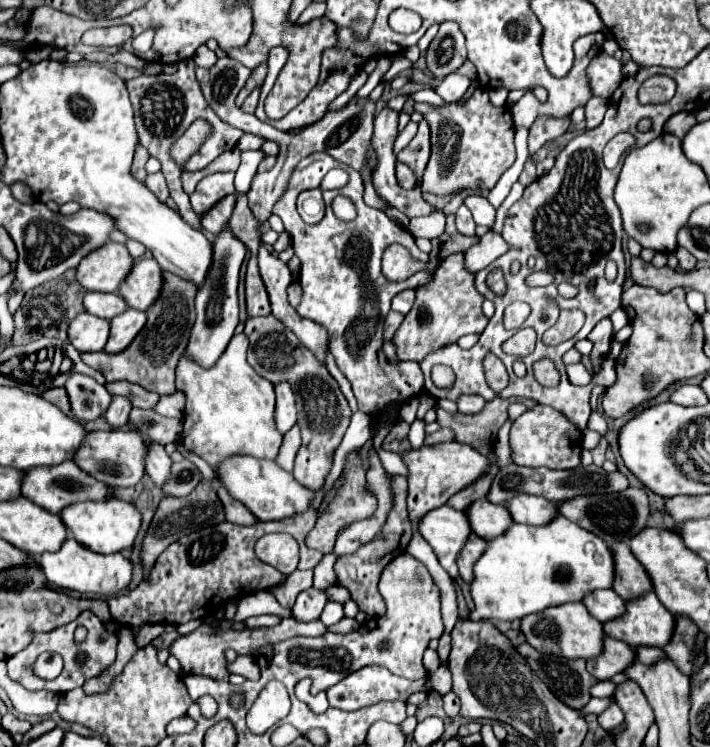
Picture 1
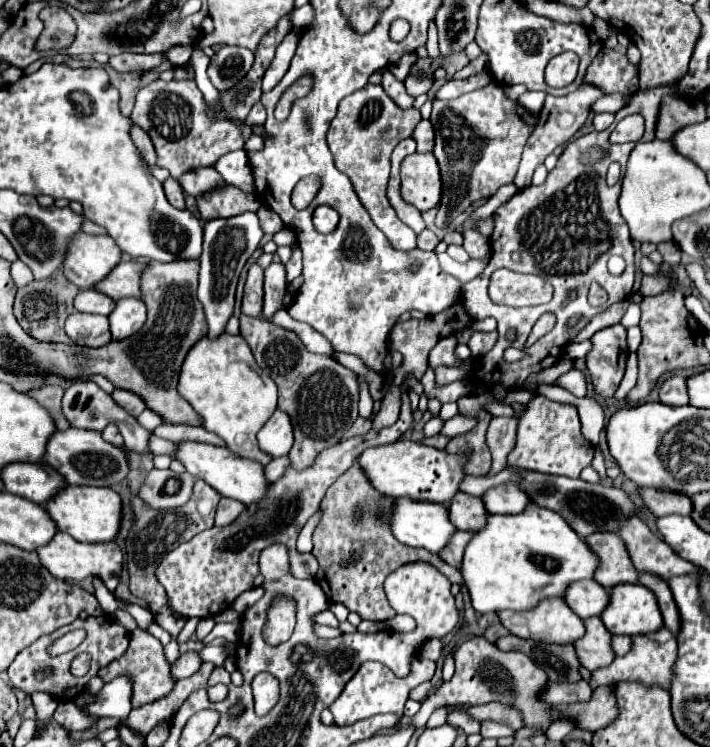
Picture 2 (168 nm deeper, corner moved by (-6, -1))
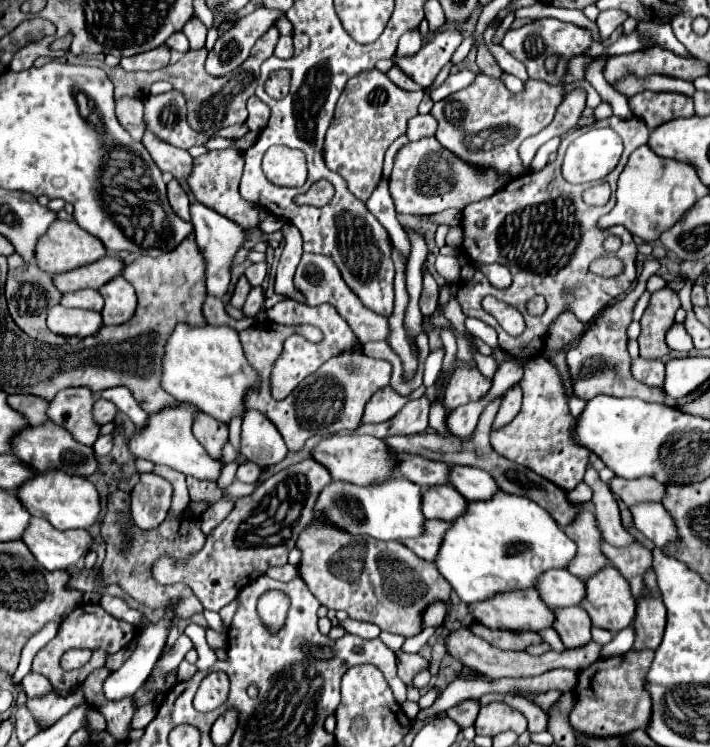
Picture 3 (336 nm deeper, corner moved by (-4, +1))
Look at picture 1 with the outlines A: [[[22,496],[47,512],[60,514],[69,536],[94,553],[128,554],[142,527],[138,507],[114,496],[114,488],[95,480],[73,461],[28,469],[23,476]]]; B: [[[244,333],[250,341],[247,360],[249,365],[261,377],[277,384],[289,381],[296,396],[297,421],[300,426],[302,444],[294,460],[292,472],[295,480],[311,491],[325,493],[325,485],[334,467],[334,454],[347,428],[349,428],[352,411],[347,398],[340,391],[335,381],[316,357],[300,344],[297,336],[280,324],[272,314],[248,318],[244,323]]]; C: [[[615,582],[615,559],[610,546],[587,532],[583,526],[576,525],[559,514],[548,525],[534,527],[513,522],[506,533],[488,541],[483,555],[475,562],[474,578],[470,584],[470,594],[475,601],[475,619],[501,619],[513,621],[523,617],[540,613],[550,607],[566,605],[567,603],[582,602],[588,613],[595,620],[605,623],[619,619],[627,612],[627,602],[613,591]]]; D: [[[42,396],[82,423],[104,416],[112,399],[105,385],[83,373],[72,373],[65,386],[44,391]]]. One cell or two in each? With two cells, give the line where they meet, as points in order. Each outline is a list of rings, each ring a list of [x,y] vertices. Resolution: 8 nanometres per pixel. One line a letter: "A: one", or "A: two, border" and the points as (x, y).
A: two, border (113, 496), (102, 500), (82, 500), (68, 504), (60, 513)
B: one
C: two, border (611, 588), (595, 589), (589, 592), (582, 599), (582, 602)
D: two, border (64, 386), (67, 400), (70, 403), (71, 414)

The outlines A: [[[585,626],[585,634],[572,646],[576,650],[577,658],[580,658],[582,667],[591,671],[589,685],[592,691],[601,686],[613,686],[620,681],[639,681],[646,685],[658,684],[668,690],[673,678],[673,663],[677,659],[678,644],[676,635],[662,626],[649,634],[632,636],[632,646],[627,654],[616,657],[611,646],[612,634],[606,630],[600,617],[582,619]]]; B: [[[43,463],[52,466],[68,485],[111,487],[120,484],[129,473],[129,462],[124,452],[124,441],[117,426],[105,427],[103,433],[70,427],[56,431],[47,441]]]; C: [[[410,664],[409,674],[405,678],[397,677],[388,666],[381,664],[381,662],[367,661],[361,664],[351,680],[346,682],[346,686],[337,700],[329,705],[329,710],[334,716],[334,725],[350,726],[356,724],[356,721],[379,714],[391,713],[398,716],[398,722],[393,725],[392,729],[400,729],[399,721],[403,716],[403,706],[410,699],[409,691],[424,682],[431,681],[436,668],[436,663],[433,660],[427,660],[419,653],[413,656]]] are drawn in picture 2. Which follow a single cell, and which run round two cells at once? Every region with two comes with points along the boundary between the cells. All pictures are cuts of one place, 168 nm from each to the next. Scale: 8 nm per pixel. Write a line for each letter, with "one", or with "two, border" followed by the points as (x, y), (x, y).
A: two, border (615, 656), (607, 665), (602, 665), (591, 671)
B: two, border (102, 433), (101, 436), (106, 441), (112, 445), (123, 447)
C: one

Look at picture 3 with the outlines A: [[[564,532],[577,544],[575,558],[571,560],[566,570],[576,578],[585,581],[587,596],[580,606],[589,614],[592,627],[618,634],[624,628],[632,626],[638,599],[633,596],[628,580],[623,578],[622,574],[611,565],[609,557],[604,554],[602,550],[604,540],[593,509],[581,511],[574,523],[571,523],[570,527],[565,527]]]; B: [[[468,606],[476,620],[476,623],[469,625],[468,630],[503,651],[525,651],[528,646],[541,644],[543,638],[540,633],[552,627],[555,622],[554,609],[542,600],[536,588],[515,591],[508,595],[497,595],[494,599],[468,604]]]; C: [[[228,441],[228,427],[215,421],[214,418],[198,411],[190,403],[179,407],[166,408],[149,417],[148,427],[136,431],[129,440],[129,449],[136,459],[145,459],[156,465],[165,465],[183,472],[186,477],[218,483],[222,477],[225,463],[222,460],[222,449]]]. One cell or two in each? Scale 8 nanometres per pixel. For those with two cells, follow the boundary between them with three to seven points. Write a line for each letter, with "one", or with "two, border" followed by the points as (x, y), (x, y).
A: two, border (612, 565), (604, 567), (585, 581)
B: two, border (476, 623), (483, 623), (491, 628), (508, 630), (515, 633), (524, 631), (539, 633)
C: two, border (197, 411), (194, 413), (191, 421), (192, 435), (211, 456), (221, 459)

